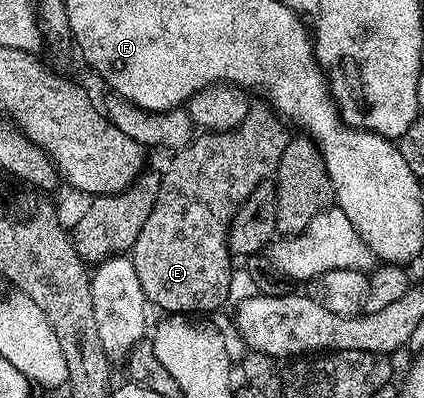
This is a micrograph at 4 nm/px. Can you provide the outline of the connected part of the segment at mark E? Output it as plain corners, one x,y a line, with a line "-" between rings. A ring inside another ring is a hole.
249,112
240,125
221,133
201,132
184,148
175,150
171,154
172,162
162,169
154,211
150,211
146,223
142,223
142,231
138,231
138,237
134,239
130,256
145,298
164,309
163,312
190,315
192,311
214,311
225,303
230,293
234,262
233,254
228,252
228,228
232,216
258,183
275,174
282,151
286,151
290,140
290,133
279,125
281,122
271,112
268,113

